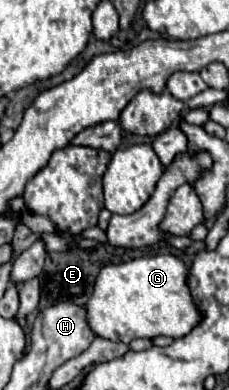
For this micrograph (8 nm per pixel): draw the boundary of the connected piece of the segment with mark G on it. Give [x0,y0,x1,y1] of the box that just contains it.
[86,253,202,343]

